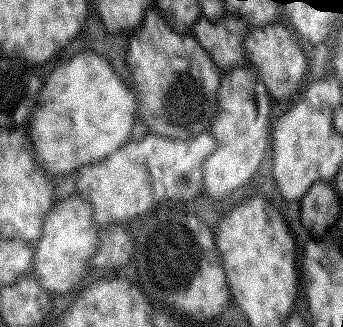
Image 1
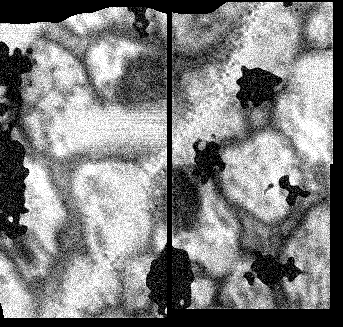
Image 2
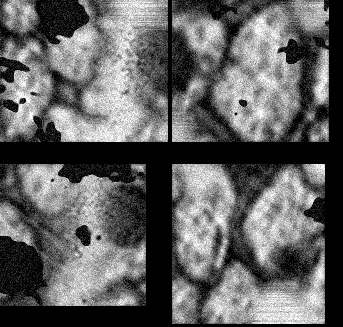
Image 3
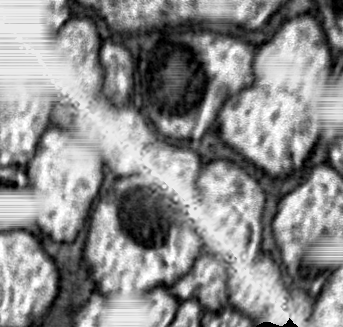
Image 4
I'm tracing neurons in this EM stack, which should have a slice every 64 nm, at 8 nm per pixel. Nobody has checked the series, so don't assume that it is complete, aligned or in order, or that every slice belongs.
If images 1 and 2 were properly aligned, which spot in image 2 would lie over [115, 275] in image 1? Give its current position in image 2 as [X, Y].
[194, 59]

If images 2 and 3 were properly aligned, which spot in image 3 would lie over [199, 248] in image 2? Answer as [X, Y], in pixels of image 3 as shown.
[112, 264]

